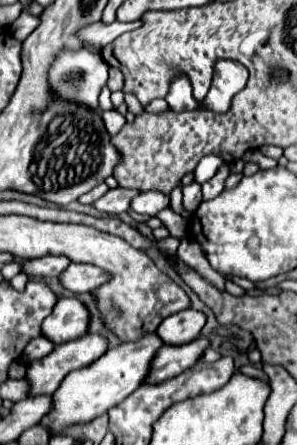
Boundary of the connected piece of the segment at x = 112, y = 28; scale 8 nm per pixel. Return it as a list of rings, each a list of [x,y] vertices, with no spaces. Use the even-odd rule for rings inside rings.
[[[137,20],[131,23],[121,23],[121,21],[115,21],[111,25],[105,25],[103,21],[87,27],[87,31],[81,31],[81,39],[83,39],[83,45],[85,43],[95,43],[95,47],[105,47],[107,43],[111,43],[117,35],[121,33],[127,33],[128,31],[133,31],[134,29],[142,26],[142,21]]]

